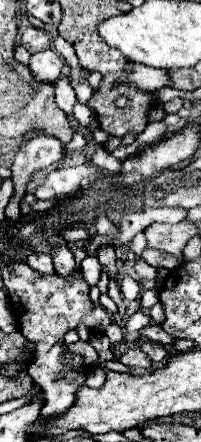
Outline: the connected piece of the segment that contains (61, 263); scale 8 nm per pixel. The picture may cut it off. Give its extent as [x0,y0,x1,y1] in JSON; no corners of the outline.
[51,248,77,276]

